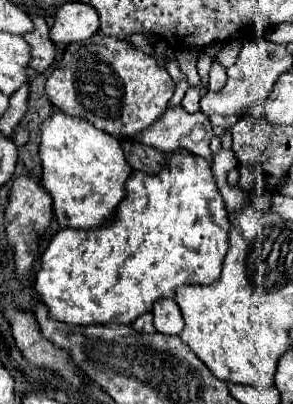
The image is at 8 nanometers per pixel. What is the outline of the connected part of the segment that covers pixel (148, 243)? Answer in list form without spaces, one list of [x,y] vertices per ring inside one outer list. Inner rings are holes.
[[[175,150],[165,154],[165,164],[161,168],[159,174],[145,174],[141,170],[133,170],[127,184],[125,184],[125,198],[119,202],[119,206],[115,208],[113,216],[109,218],[105,224],[89,228],[89,230],[79,230],[79,228],[61,228],[53,240],[49,242],[47,250],[41,256],[41,270],[35,276],[35,290],[39,300],[43,300],[49,306],[49,314],[51,318],[59,320],[59,322],[67,322],[67,324],[131,324],[139,314],[149,312],[153,302],[157,298],[163,296],[173,296],[175,288],[179,288],[181,284],[213,284],[219,280],[221,276],[223,260],[225,254],[229,250],[229,242],[227,242],[227,234],[229,234],[229,212],[225,208],[225,200],[219,194],[211,164],[197,156],[191,154],[189,150]]]

